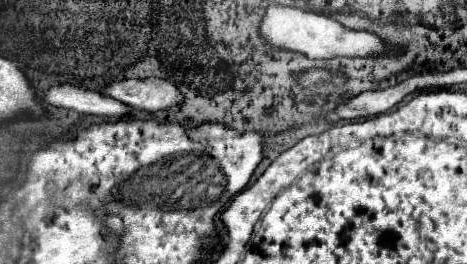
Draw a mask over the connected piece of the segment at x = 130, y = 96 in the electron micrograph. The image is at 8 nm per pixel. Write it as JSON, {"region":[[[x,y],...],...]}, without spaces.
{"region":[[[144,78],[144,80],[120,80],[104,88],[98,88],[100,94],[120,100],[132,108],[158,112],[166,110],[182,100],[178,88],[162,78]]]}

